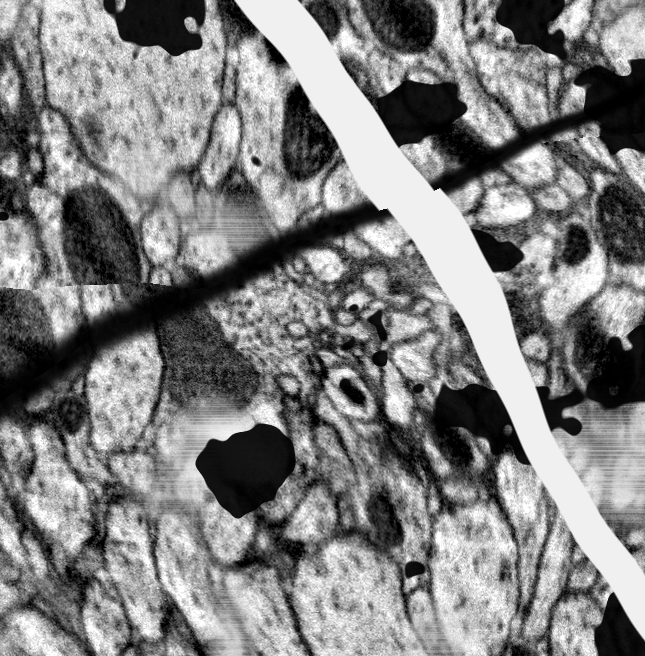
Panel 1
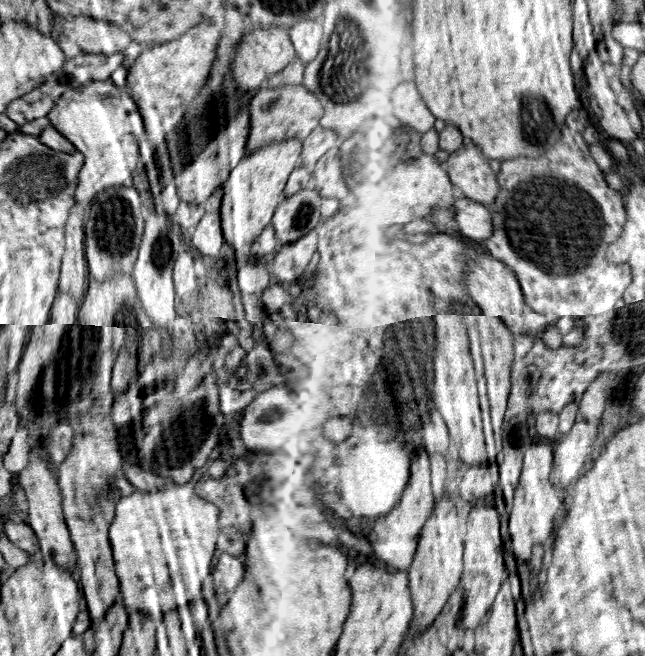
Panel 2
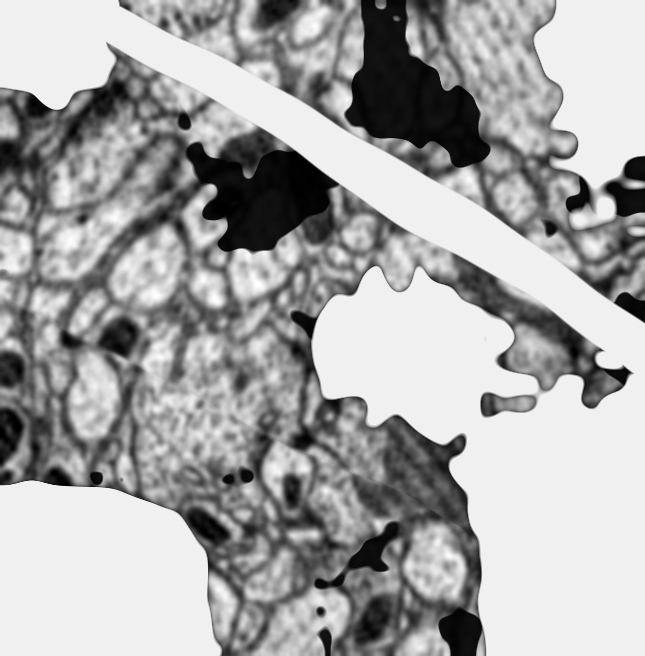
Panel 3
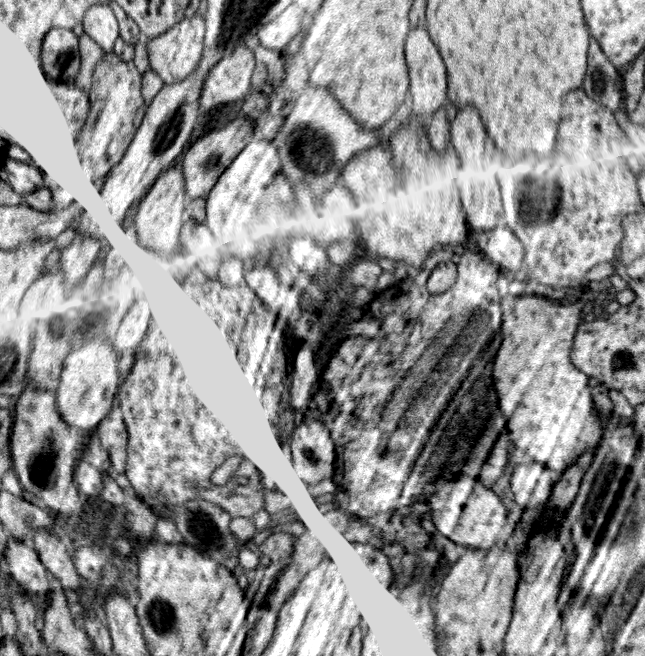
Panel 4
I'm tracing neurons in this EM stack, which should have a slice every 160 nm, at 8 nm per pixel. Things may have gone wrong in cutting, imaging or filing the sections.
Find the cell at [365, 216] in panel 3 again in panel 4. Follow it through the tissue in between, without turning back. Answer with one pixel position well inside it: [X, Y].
[370, 177]

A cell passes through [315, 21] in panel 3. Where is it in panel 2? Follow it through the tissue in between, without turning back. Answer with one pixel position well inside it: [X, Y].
[304, 36]

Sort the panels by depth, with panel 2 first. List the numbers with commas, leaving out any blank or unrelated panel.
2, 1, 4, 3

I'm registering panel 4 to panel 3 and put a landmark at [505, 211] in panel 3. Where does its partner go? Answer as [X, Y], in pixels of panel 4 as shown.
[481, 227]

